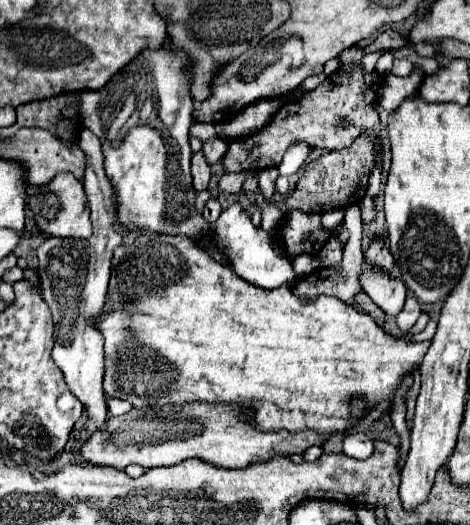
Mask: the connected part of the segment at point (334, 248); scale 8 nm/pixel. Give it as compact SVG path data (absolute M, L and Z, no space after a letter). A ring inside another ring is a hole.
M339 236L329 238L329 240L325 242L325 246L323 246L323 250L317 252L317 258L319 258L321 266L329 266L329 268L331 268L331 266L333 266L333 268L341 266L341 260L343 260L343 248L345 248L345 244L341 242Z

